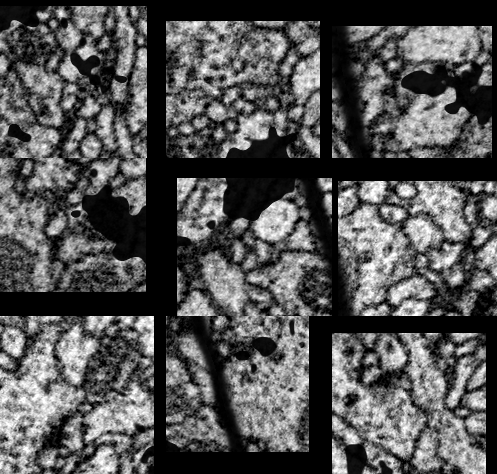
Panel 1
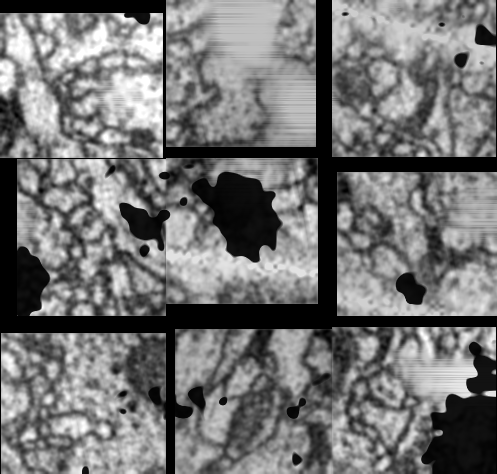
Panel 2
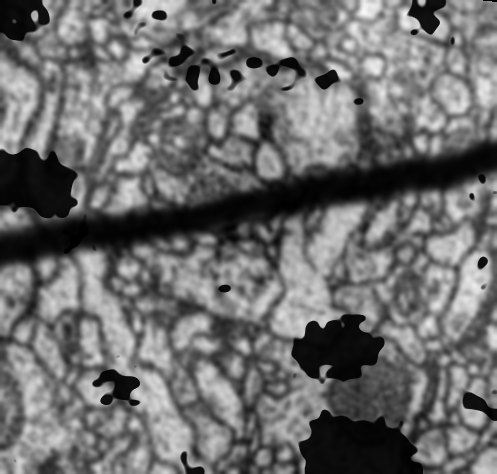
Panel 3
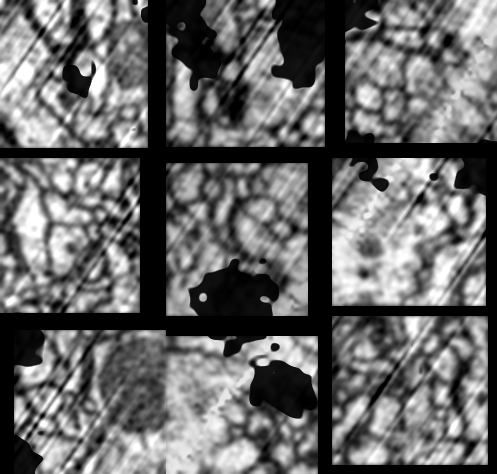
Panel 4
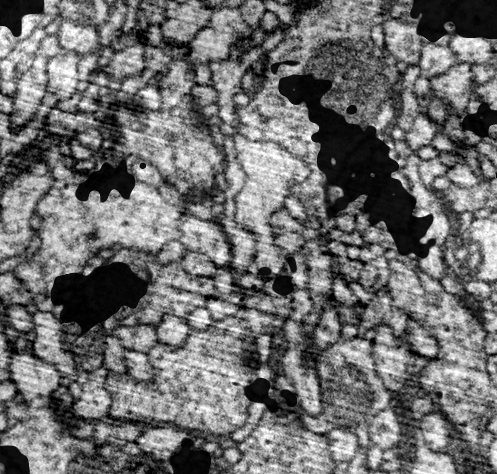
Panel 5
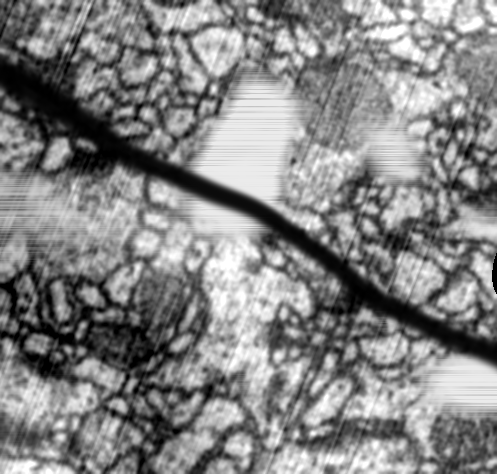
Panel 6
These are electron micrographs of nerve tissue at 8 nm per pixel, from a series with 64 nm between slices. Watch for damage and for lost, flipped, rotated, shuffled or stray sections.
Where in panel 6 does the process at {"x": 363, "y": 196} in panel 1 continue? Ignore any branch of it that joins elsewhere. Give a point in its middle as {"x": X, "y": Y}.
{"x": 146, "y": 242}

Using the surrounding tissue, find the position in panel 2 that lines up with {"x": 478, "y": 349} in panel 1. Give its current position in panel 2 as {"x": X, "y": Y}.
{"x": 84, "y": 74}

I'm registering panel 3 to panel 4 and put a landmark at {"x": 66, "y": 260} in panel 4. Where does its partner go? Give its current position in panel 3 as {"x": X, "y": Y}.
{"x": 436, "y": 301}

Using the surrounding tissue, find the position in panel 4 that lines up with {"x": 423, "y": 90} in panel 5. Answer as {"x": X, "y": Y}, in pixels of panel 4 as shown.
{"x": 61, "y": 374}

